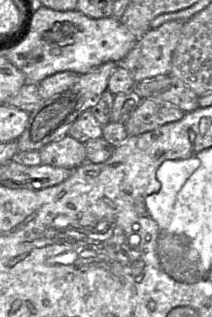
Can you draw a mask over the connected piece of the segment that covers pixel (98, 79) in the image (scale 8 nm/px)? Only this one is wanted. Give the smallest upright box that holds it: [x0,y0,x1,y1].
[17,62,118,152]

